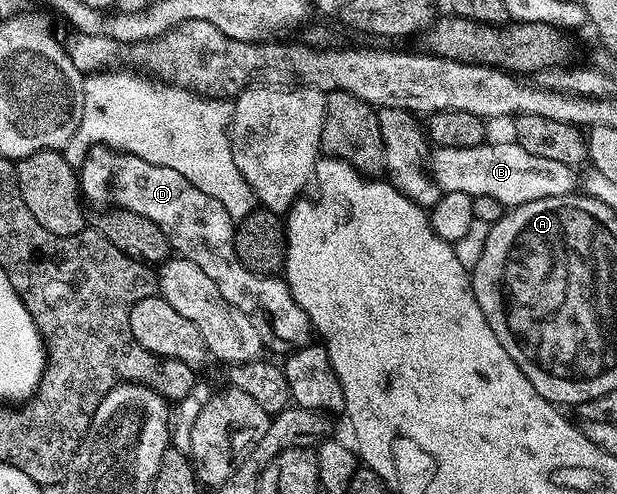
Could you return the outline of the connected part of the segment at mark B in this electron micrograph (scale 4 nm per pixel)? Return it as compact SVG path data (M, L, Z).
M487 142L482 144L480 147L476 148L434 148L432 152L432 171L434 174L434 180L437 181L439 186L441 186L443 193L460 191L463 194L468 194L472 197L478 195L488 195L499 200L502 205L513 206L516 204L523 204L524 202L532 202L533 200L544 200L546 198L562 198L569 197L574 187L579 187L580 180L574 175L576 175L575 169L569 168L566 164L562 162L548 162L546 158L536 158L532 154L528 154L528 150L524 150L520 147L517 142L510 142L510 144L493 144L493 142Z

